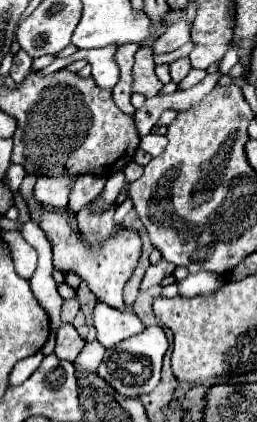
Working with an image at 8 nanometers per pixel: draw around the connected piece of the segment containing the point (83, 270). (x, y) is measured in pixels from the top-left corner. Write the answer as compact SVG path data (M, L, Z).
M30 174L24 178L22 186L20 186L20 196L26 200L28 210L30 210L30 218L42 228L42 232L48 236L50 244L52 244L52 252L54 252L54 268L58 268L62 274L74 272L78 274L88 288L96 294L96 298L112 308L120 308L124 310L124 302L122 302L122 288L124 284L130 280L138 260L140 260L140 252L142 252L142 242L136 230L132 228L124 228L118 226L112 230L112 234L102 240L100 244L96 244L96 248L92 248L92 244L88 244L88 240L84 240L84 236L80 236L80 230L72 228L72 222L76 222L76 216L68 210L68 212L60 212L60 210L44 210L40 208L38 200L34 198L34 184L36 184L38 176Z

